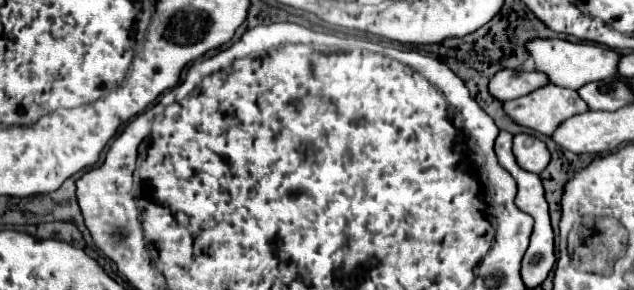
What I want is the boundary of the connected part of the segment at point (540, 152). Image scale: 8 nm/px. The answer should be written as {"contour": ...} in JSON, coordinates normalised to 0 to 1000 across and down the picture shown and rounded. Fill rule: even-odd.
{"contour":[[[836,462],[811,469],[811,538],[820,579],[842,593],[842,600],[852,600],[868,559],[868,524],[861,497]]]}

